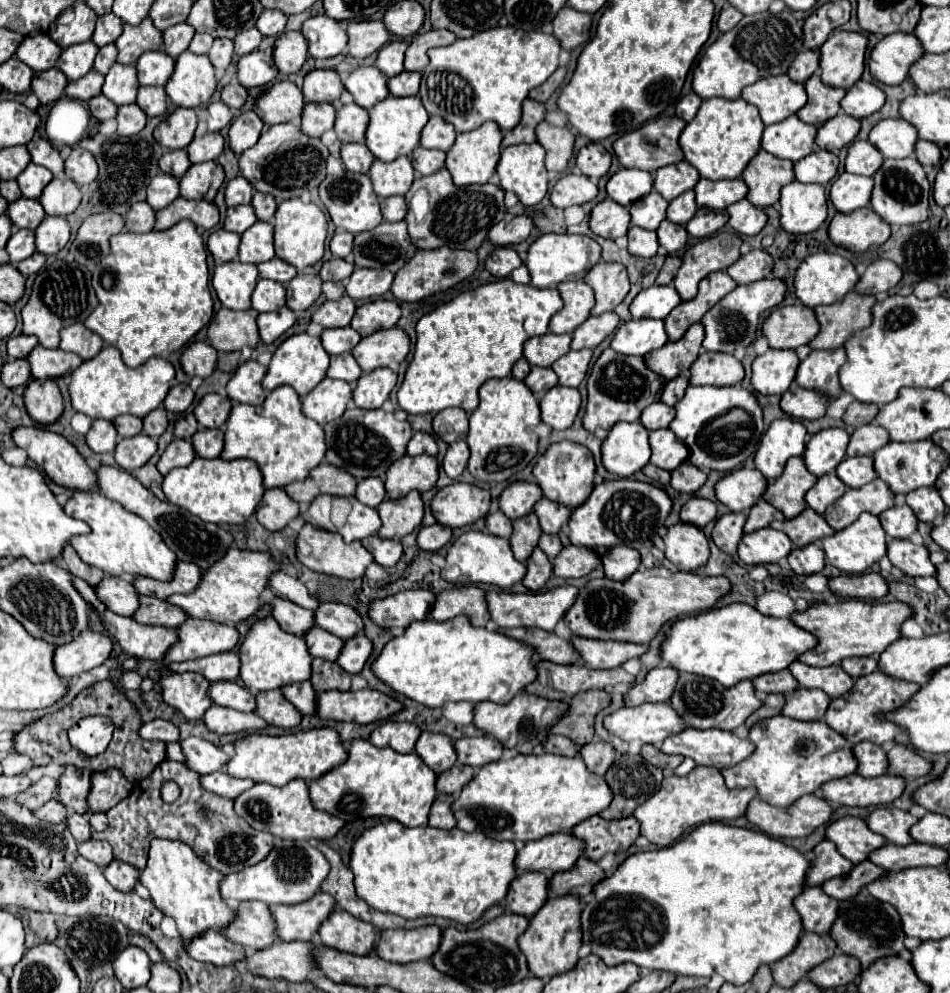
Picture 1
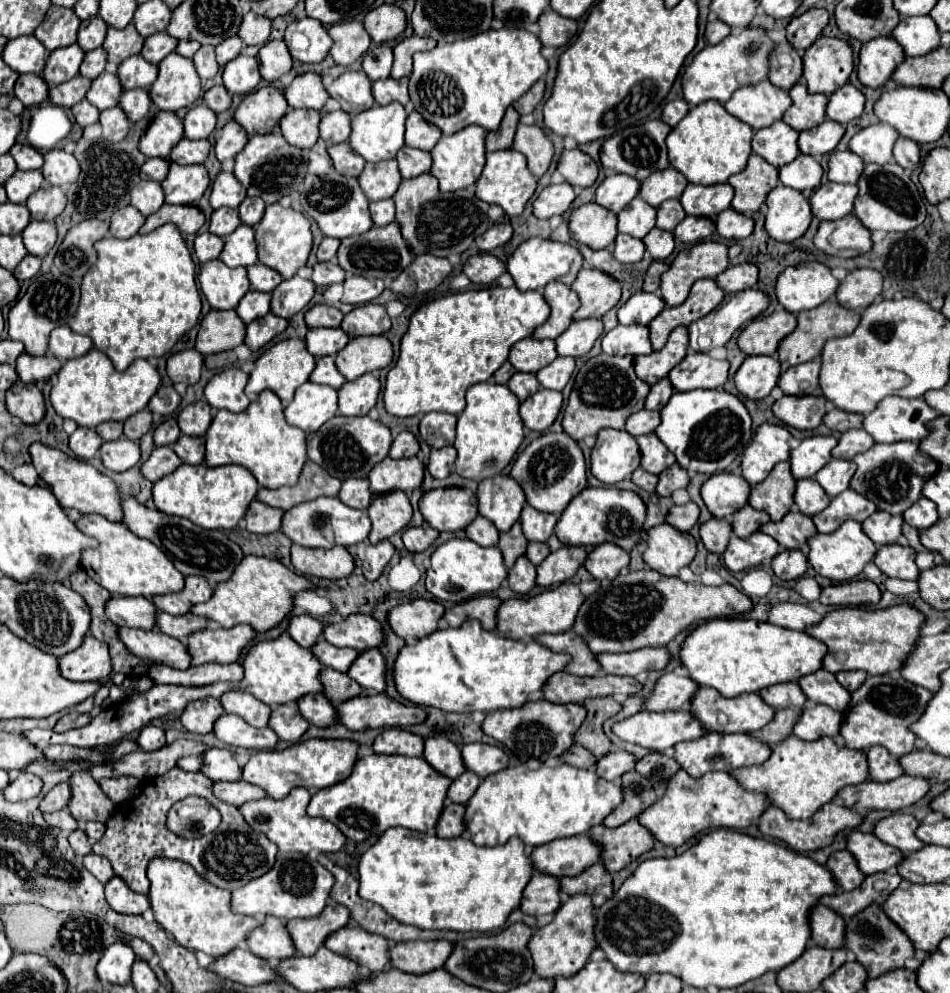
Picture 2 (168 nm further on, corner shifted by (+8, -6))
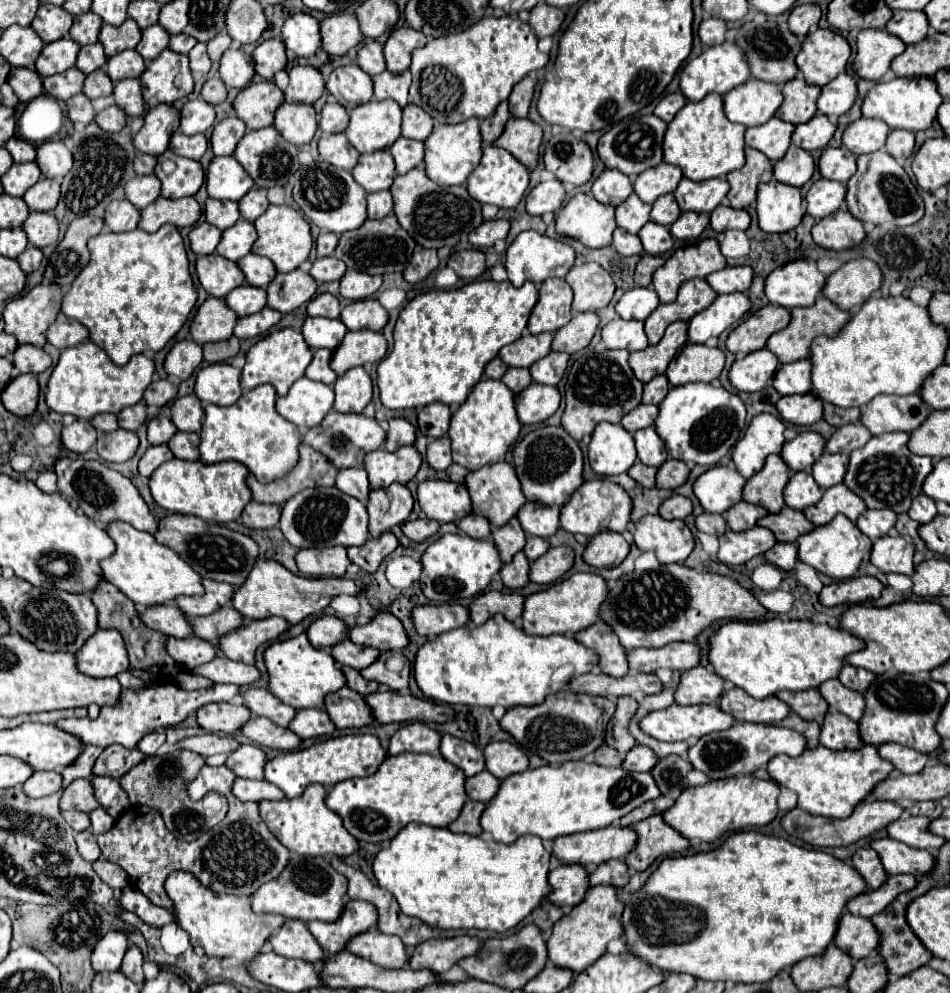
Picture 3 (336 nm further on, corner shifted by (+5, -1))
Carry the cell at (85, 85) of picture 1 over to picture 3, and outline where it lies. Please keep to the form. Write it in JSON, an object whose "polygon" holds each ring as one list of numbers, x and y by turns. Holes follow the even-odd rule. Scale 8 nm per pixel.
{"polygon":[[77,67,59,73,59,75,51,75,47,79,43,79,43,89,47,95,59,99,59,101,67,101,69,97,81,93,83,89,83,81,85,81,85,73,81,73]]}

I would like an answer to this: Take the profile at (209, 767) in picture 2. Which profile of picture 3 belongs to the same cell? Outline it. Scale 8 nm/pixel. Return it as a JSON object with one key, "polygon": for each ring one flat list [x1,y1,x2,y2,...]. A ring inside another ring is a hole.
{"polygon":[[241,745,237,753,233,751,229,755,229,761,225,763,229,769,235,771,237,777,245,779,265,779,263,777,263,767,267,763,267,755,261,747,257,745]]}

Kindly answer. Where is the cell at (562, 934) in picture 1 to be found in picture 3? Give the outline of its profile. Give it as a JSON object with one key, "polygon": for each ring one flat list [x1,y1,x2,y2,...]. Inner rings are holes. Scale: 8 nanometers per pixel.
{"polygon":[[611,885,591,887,587,891,585,901,573,907,569,915,565,915,561,921,555,923,553,935,547,941,549,961,557,967,567,967,575,973,581,973,583,969,593,965,607,951,607,943,611,939,623,937,623,929,621,929,623,909,625,909,625,903,617,897,615,887]]}

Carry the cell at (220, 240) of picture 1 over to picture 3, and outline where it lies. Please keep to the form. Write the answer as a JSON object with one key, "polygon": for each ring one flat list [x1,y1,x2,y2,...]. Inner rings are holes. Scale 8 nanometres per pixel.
{"polygon":[[207,221,195,225,189,233,189,247,197,255,215,253,215,247,219,245,219,241,221,241,221,231,217,227,209,225]]}

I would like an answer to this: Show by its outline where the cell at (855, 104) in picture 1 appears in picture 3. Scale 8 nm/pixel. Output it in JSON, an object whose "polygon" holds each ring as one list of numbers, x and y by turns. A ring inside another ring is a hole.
{"polygon":[[841,73,833,81,829,81,827,85,821,87,821,95,817,99,817,109,823,115,827,115,829,119,837,119,845,111,849,111,849,107,855,103,855,99,857,99,855,81,847,73]]}

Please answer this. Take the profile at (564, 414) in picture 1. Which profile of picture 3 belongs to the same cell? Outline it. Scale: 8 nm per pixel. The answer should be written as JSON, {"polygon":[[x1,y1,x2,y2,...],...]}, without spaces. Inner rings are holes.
{"polygon":[[531,383,527,389,523,389,515,397,517,417,519,417,521,425,543,423,557,411,559,401,561,401,561,395,559,395,557,387]]}

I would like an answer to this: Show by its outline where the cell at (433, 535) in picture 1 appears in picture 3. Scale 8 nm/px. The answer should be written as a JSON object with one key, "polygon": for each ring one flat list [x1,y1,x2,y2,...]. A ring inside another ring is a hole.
{"polygon":[[415,519,415,521,405,521,401,525,401,529,411,541,425,541,427,537,437,533,439,523,431,521,431,519]]}

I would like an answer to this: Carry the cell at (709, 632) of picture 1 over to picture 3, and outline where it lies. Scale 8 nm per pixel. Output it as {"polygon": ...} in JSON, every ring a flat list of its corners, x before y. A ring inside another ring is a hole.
{"polygon":[[781,617,757,623,729,621,711,637,709,661,725,681,745,689,755,699,765,699,785,689,817,689,823,681,837,679,845,665,845,657,863,647,863,639,825,623]]}

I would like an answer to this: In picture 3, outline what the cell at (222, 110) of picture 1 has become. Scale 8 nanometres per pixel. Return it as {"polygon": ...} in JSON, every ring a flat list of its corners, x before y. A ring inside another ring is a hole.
{"polygon":[[203,99,187,101,181,109,181,131,185,135,205,133,215,121,215,109]]}

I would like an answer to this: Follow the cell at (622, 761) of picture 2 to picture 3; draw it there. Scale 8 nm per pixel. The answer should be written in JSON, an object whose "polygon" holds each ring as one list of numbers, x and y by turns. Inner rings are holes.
{"polygon":[[635,745,627,753,627,757,623,761,623,769,627,769,627,771,651,771,655,763,657,763,657,755,649,747]]}

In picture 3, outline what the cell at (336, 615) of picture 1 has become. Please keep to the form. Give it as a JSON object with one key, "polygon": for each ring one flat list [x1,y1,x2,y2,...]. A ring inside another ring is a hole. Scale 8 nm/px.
{"polygon":[[379,613,367,625,351,629,349,639,357,645,375,647,379,651,389,651,389,649,403,651,409,645,409,637,405,633,403,623,391,613]]}

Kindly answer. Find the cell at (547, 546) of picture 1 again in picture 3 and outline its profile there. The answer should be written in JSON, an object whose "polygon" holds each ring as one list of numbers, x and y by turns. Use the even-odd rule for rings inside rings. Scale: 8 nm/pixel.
{"polygon":[[529,535,529,537,527,537,527,543,525,543,525,547,523,547,523,553,525,553,525,557,527,557,529,563,531,563,531,561,535,561,537,557,541,557,547,549,549,549,549,543,547,543,543,537,533,537,533,535]]}

